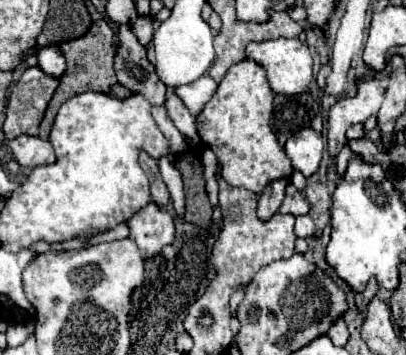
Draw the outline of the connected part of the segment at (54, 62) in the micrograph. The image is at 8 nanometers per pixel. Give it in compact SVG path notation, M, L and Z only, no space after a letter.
M47 46L47 48L41 48L37 52L37 64L39 68L47 74L47 76L53 76L53 78L59 78L63 72L65 72L65 58L59 50L59 46Z

